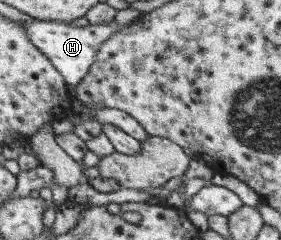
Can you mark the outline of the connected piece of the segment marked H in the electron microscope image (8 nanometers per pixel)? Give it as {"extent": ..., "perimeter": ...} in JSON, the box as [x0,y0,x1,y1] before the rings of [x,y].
{"extent":[18,20,120,87],"perimeter":[[[18,20],[27,31],[27,37],[34,47],[37,47],[49,62],[53,64],[55,70],[62,76],[64,83],[69,86],[77,87],[83,76],[89,72],[97,48],[105,42],[113,34],[117,32],[120,26],[116,21],[109,21],[108,23],[89,24],[83,27],[71,26],[65,22],[56,21],[39,21],[25,22]]]}

